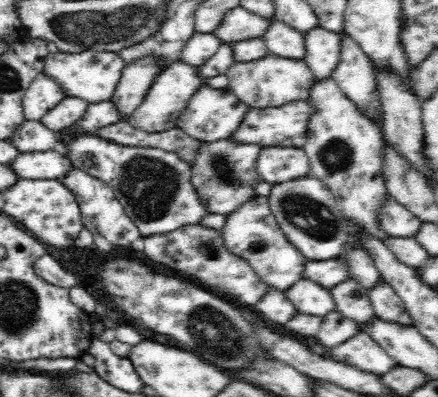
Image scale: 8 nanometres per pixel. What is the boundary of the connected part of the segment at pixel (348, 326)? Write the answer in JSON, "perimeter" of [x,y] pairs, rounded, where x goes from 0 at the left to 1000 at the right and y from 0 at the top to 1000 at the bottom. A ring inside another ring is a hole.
{"perimeter":[[[769,781],[733,798],[733,814],[717,846],[740,872],[767,872],[804,851],[822,831],[820,821]]]}

